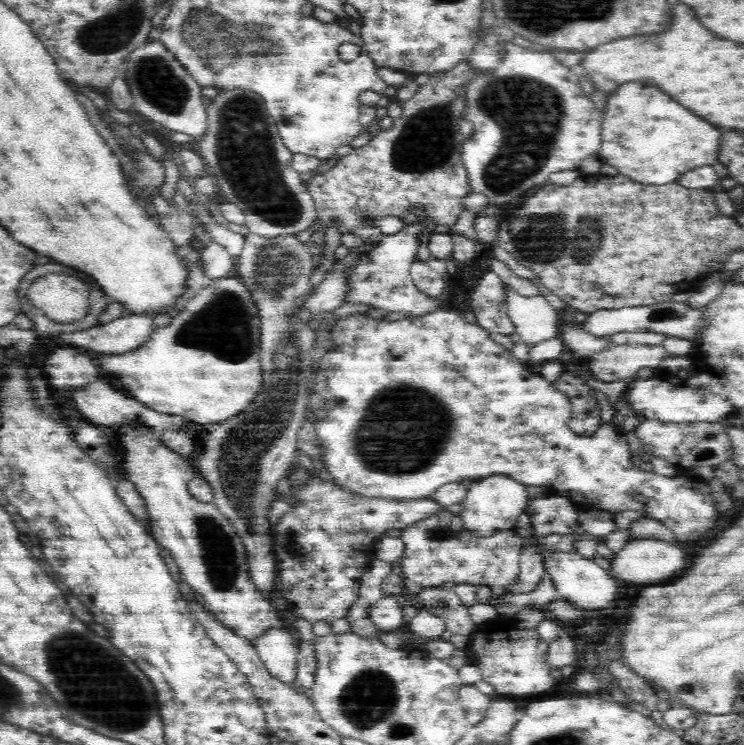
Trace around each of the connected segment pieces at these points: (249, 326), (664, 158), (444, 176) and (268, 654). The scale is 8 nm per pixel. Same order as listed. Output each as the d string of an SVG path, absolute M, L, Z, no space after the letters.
M227 277L206 283L192 300L188 301L184 310L180 311L180 314L175 316L174 320L171 320L167 326L155 328L142 347L135 348L130 352L123 352L122 354L106 353L98 355L95 359L98 363L100 376L116 390L120 387L122 394L131 396L133 399L138 400L138 402L149 406L149 408L152 408L155 412L166 415L184 416L184 419L190 420L193 424L196 424L197 427L207 429L216 426L218 423L222 423L223 420L232 419L234 416L240 415L247 410L248 404L254 402L259 396L259 392L263 388L263 369L259 359L260 340L260 318L257 318L257 308L255 304L252 304L252 299L249 298L244 283L237 280L235 277Z
M643 79L624 81L608 96L604 122L601 122L602 145L596 162L610 165L616 168L620 175L636 182L654 185L670 184L693 169L712 165L719 158L725 130L694 116L690 110L684 108L684 104L674 102L678 99L674 99L670 94L662 94L660 90L664 89L646 84L652 83Z
M461 61L450 70L430 75L426 84L420 85L410 100L400 103L400 118L393 119L390 130L380 130L367 146L354 148L351 154L341 158L328 172L310 178L305 187L314 200L317 218L323 226L335 222L340 234L356 234L358 228L362 230L370 226L366 220L374 216L394 214L405 223L406 216L402 214L410 214L410 206L418 206L438 229L449 230L463 210L462 198L471 193L470 178L463 168L462 157L463 144L467 139L461 133L458 122L465 118L466 90L475 76L466 61Z
M280 625L272 626L260 636L250 640L250 644L260 655L268 672L293 688L297 676L298 643L293 628L283 628Z

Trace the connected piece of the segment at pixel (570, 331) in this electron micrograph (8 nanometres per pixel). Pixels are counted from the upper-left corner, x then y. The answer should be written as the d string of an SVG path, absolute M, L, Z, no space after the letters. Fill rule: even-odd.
M566 321L562 326L559 337L562 338L567 350L572 351L574 356L582 361L592 353L600 352L601 349L612 345L606 337L596 337L584 332L578 325L578 321Z

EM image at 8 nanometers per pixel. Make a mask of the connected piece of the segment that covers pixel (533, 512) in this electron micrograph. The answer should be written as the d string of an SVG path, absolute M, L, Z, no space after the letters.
M548 492L545 497L529 500L525 511L530 517L535 538L561 534L577 538L585 533L577 521L578 511L563 496Z

